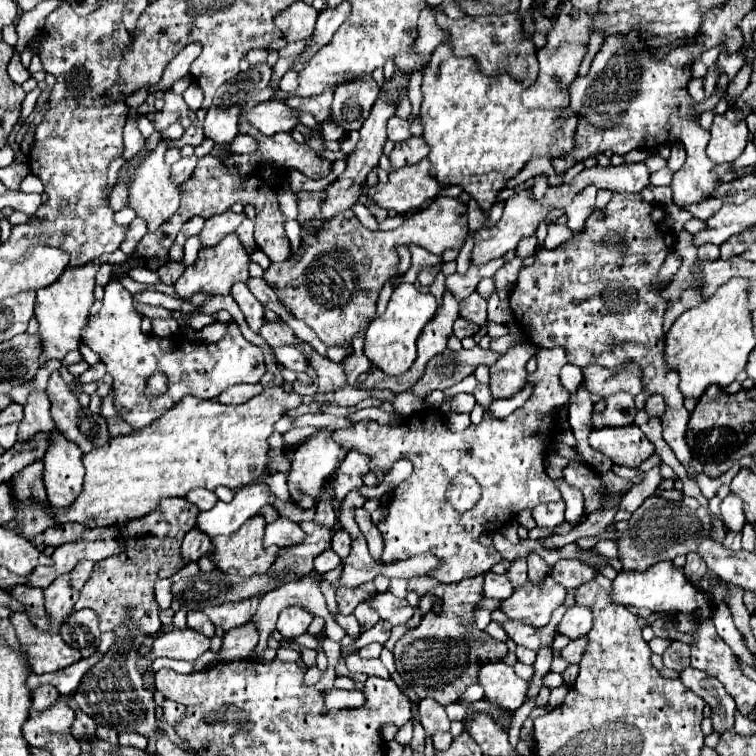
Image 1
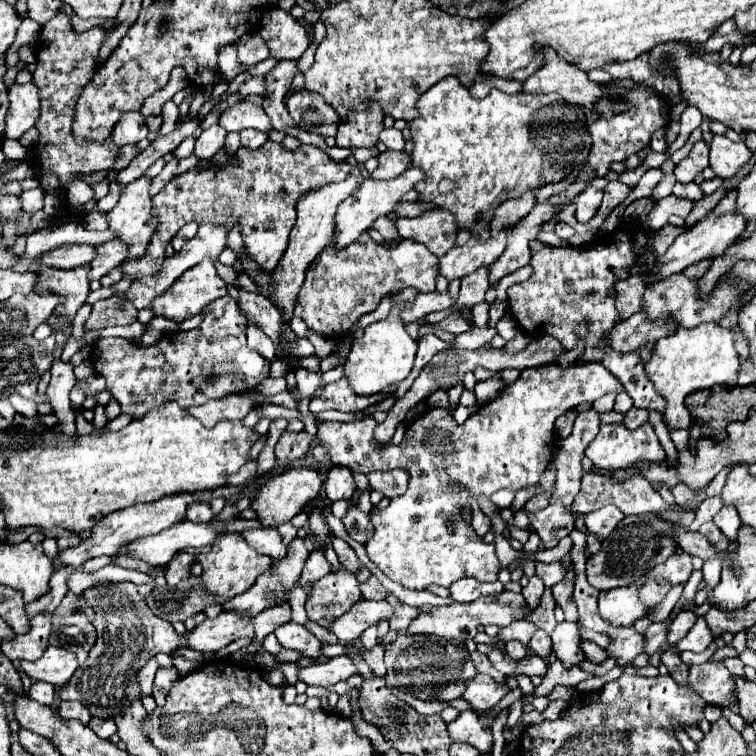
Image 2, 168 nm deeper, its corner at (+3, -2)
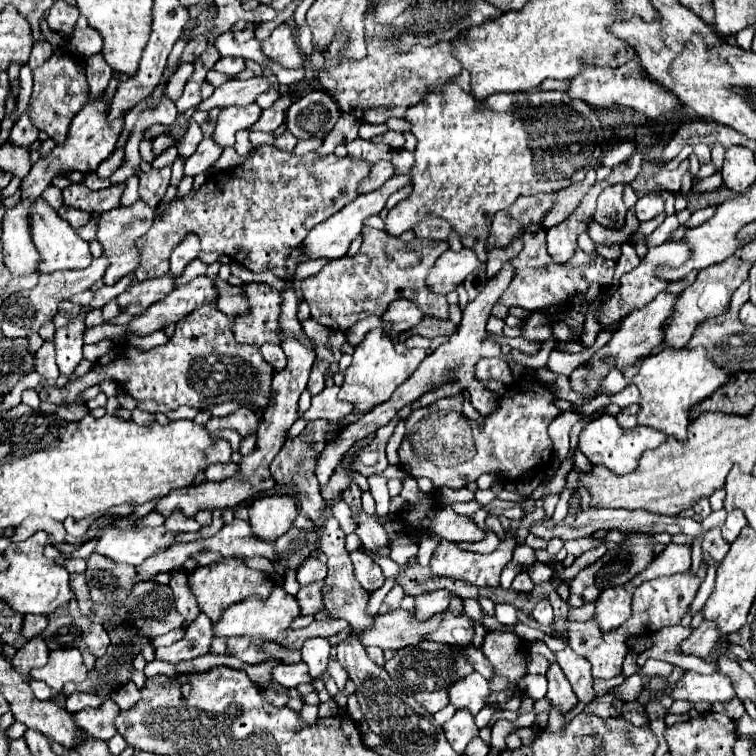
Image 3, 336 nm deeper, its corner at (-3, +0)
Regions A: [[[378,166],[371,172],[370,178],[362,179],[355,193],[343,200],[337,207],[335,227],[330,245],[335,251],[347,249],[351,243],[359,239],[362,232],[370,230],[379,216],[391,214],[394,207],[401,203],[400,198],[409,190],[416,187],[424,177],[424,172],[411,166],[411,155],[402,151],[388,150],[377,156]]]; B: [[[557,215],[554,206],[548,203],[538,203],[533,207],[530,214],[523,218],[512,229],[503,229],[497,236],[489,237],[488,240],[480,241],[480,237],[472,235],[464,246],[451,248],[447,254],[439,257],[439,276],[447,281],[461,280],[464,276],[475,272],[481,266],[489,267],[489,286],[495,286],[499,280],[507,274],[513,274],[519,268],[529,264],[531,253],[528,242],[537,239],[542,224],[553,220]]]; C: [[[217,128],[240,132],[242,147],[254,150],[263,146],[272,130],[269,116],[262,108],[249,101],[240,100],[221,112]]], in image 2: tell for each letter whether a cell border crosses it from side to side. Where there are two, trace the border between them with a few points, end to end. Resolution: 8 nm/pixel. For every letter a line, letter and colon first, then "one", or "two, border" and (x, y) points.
A: two, border (410, 166), (396, 177), (390, 179), (374, 180), (370, 178)
B: two, border (511, 229), (506, 237), (505, 248), (497, 259), (488, 266)
C: two, border (239, 131), (245, 128), (255, 128), (268, 133)

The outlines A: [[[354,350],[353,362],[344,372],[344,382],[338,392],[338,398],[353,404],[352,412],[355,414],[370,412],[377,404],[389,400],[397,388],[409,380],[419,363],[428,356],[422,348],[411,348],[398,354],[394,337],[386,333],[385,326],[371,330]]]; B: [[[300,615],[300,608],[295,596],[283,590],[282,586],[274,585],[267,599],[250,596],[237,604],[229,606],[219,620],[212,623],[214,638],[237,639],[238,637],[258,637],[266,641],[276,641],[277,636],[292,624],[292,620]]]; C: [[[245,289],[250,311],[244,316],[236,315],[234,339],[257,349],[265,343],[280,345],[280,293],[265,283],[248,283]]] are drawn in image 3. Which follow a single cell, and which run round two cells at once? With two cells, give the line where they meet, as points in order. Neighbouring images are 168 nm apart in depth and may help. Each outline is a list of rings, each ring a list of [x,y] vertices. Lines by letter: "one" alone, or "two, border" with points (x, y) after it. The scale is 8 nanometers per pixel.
A: one
B: one
C: one

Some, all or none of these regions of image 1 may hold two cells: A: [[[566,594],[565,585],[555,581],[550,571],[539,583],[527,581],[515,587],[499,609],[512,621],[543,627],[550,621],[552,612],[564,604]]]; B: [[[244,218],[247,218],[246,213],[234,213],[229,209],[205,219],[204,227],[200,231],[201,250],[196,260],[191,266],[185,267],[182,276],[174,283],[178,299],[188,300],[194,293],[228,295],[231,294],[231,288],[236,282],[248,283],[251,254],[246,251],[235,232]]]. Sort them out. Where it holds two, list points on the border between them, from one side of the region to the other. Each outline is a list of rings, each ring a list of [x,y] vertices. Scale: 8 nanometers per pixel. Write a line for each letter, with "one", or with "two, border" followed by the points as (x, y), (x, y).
A: one
B: two, border (234, 232), (231, 231), (224, 235), (213, 245), (201, 247)

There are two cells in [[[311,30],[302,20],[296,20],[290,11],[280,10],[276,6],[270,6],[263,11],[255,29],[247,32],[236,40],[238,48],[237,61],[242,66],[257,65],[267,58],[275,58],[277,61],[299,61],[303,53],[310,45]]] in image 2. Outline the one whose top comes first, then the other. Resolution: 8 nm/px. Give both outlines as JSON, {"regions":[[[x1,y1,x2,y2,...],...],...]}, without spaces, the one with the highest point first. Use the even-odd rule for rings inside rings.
{"regions":[[[276,6,263,11,255,31,267,45,270,58,277,61,299,61,311,42,309,26]],[[255,29,236,40,236,45,238,48,237,61,242,66,257,65,258,62,270,57,267,45,264,45,262,38,258,36]]]}

